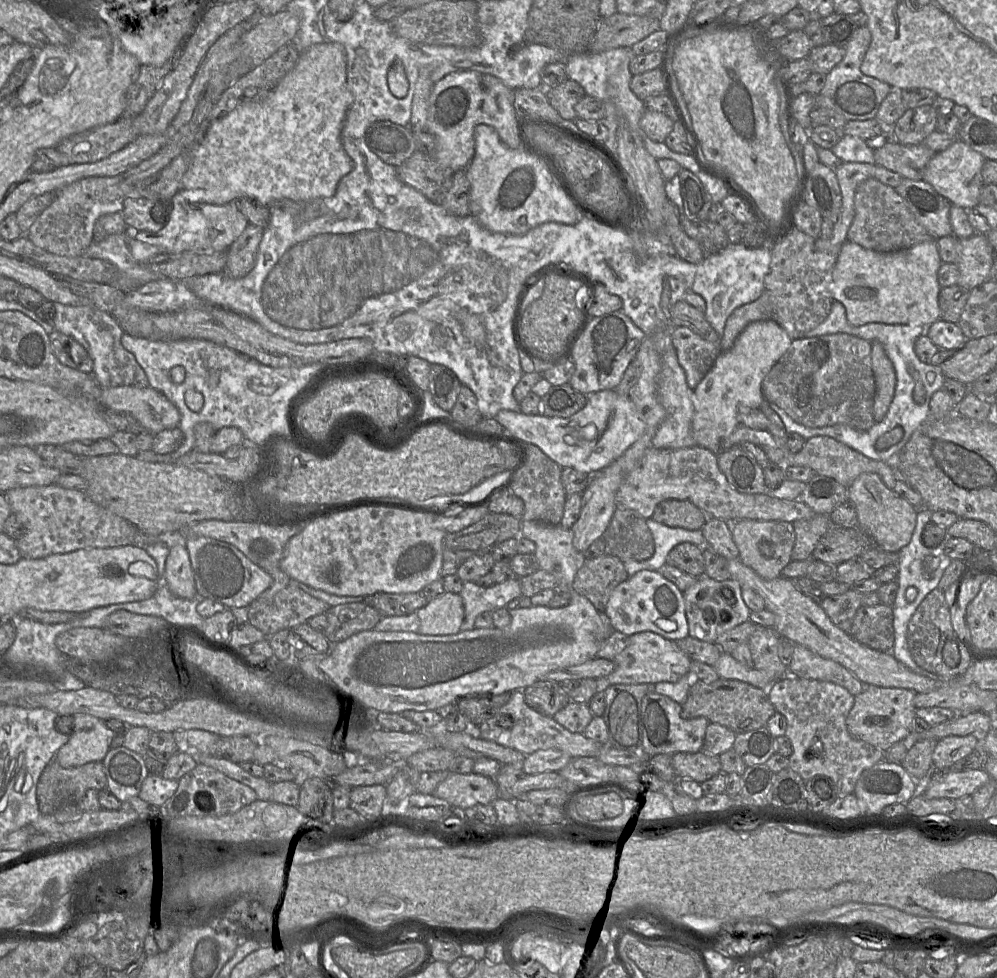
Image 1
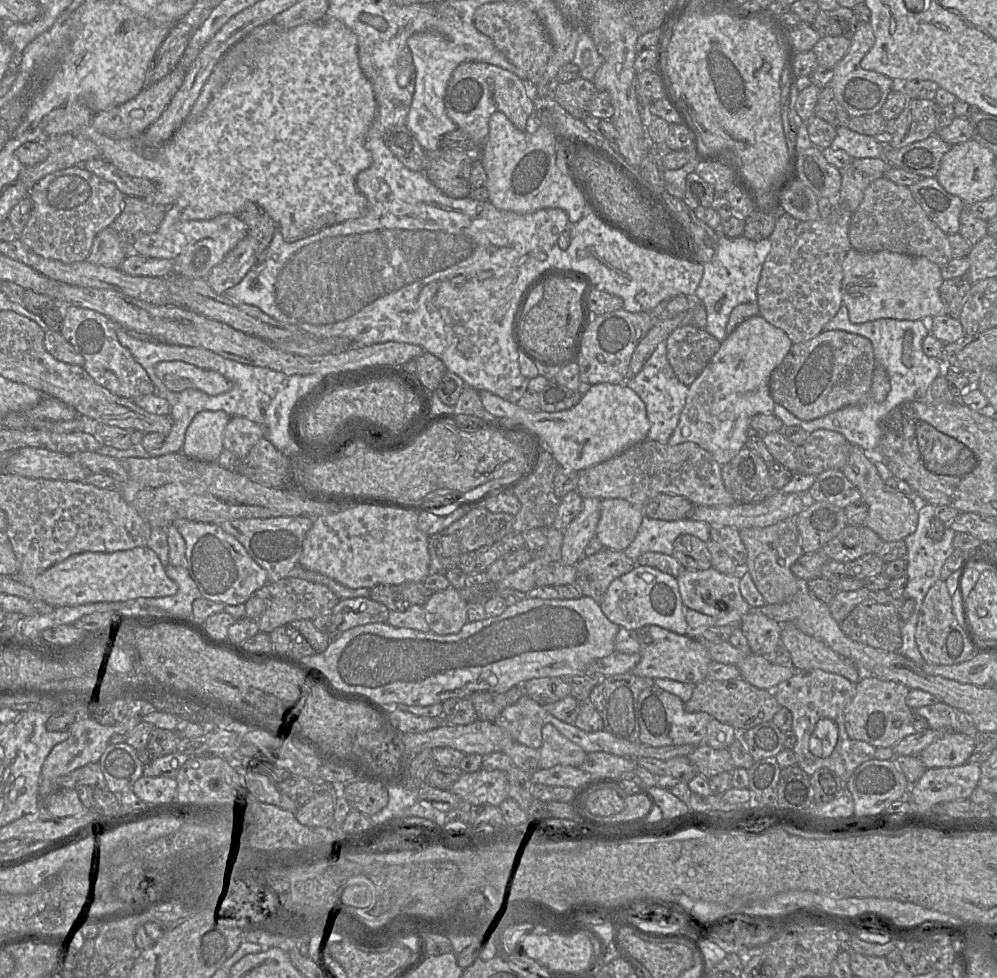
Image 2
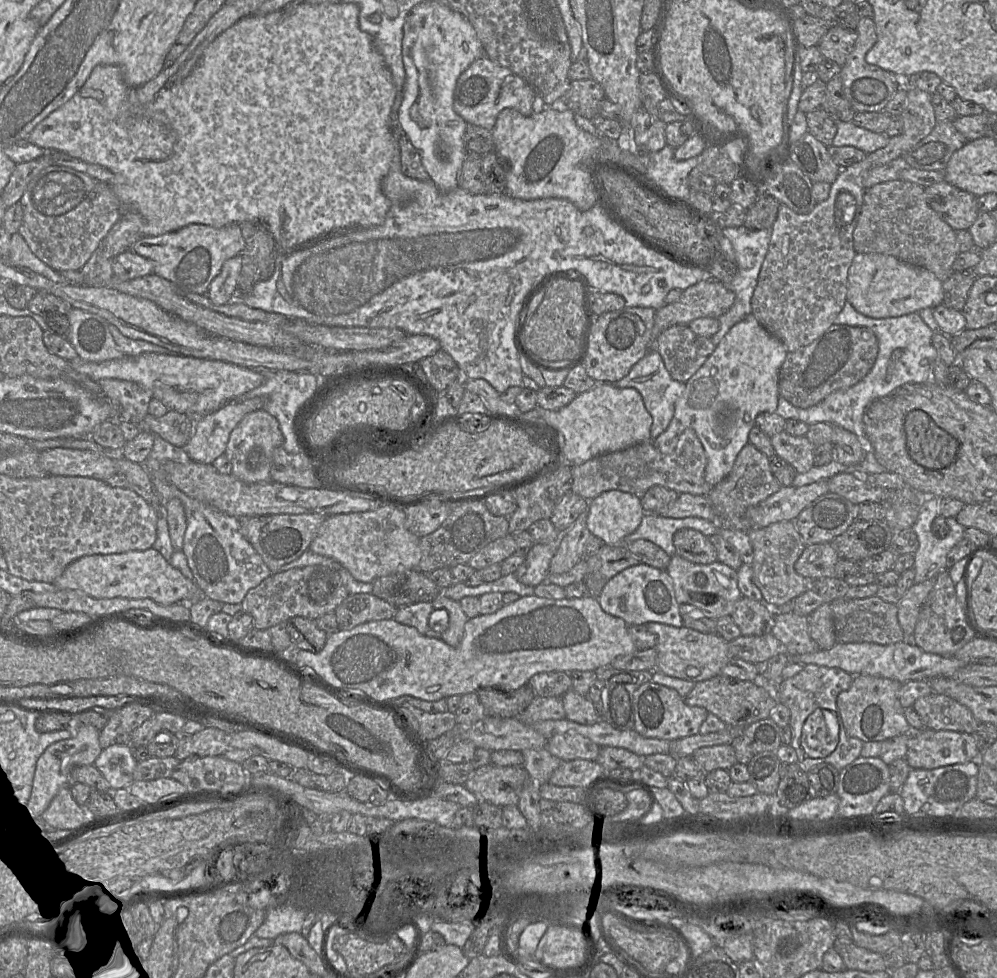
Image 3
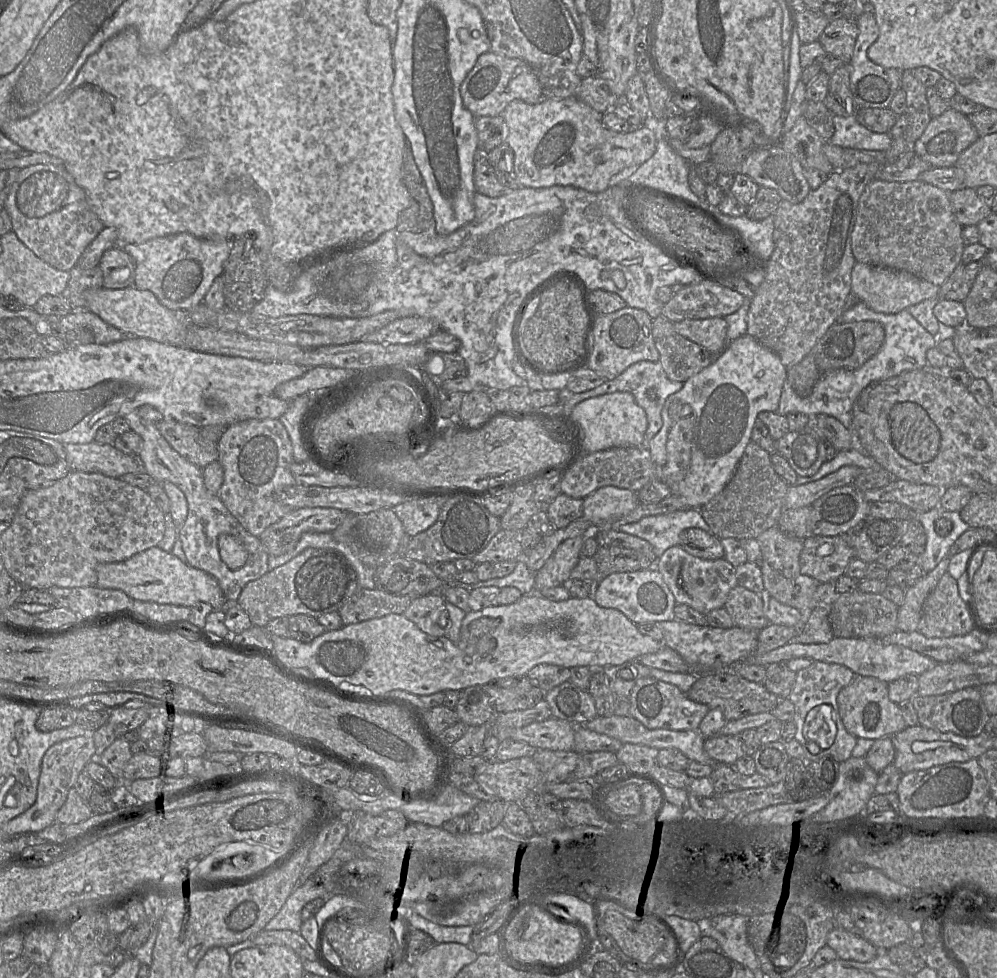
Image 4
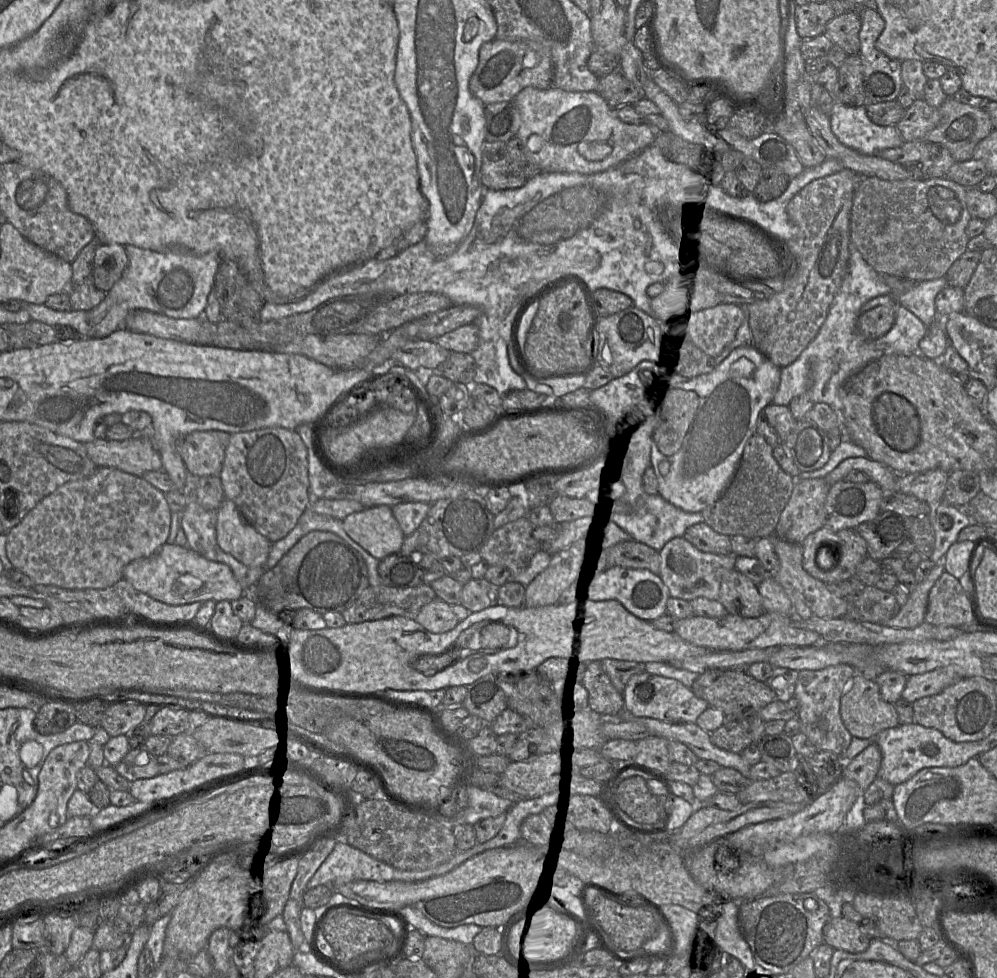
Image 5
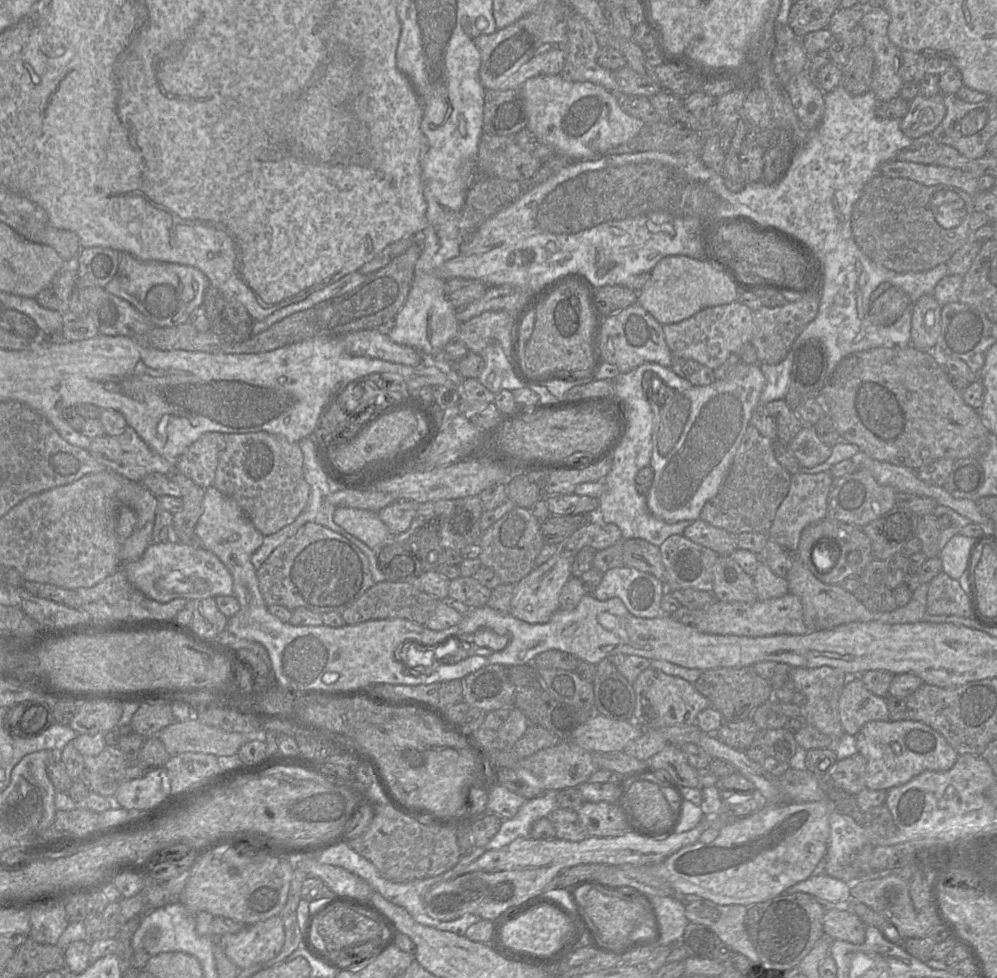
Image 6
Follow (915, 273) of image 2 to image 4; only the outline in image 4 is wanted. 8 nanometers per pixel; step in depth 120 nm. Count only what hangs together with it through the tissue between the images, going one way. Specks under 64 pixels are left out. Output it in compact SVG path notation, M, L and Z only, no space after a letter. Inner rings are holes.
M856 262L851 272L851 293L871 310L896 314L926 299L939 296L940 286L909 272Z

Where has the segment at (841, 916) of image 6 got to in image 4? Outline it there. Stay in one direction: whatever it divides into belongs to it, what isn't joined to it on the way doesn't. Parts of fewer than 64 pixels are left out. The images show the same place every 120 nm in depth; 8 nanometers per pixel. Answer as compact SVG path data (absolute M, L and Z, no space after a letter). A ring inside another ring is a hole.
M834 927L828 934L826 945L832 948L839 959L868 962L874 959L879 950L856 933Z

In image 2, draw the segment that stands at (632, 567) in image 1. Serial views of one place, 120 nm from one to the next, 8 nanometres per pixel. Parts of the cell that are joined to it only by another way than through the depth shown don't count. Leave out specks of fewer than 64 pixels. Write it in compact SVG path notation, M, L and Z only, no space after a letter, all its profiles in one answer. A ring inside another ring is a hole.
M644 515L635 539L624 553L635 563L642 554L647 552L672 555L674 541L681 534L690 534L707 542L710 540L710 526L702 521L690 519L664 521Z

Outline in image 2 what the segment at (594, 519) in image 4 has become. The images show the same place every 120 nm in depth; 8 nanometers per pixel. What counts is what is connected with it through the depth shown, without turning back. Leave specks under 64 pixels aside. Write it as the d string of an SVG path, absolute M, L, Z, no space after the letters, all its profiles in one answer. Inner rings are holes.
M603 499L595 535L603 548L624 552L635 539L643 518L643 510L624 499Z

